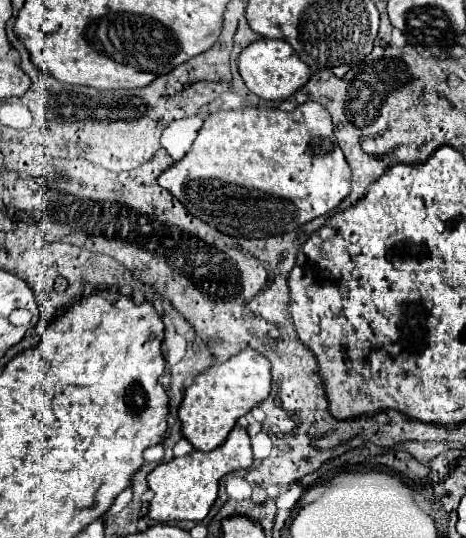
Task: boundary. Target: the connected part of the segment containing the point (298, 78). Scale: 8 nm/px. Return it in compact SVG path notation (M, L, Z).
M260 38L246 46L238 56L238 70L250 92L264 100L286 100L312 76L312 70L298 58L298 54L294 54L294 50L284 40L270 38Z

